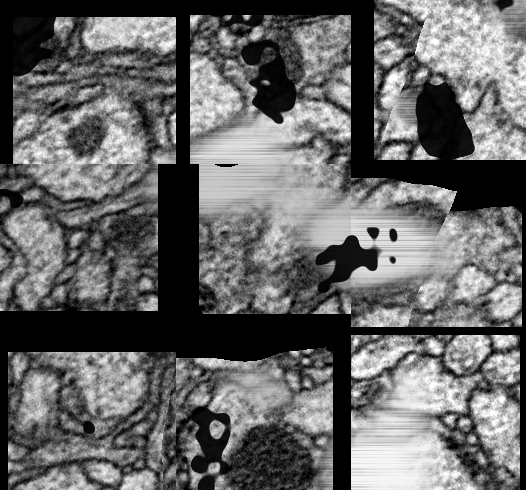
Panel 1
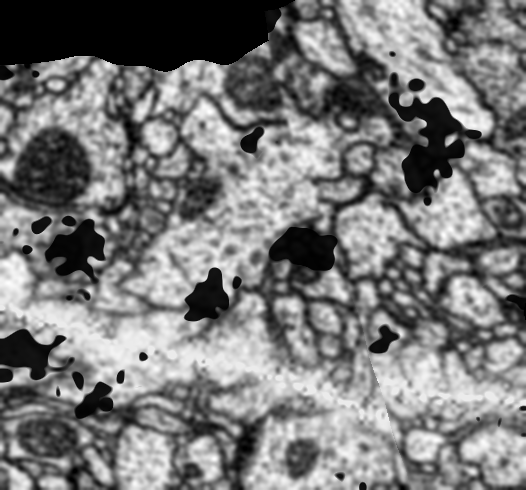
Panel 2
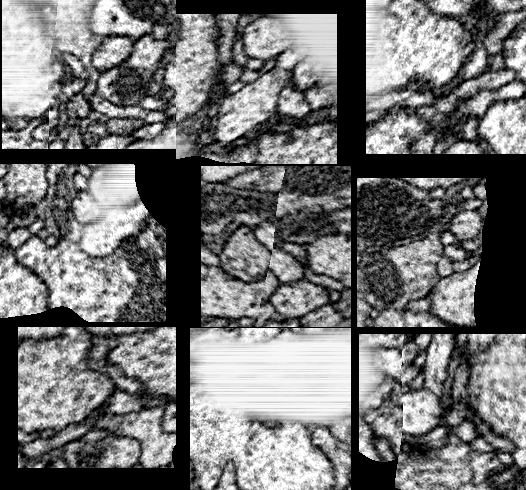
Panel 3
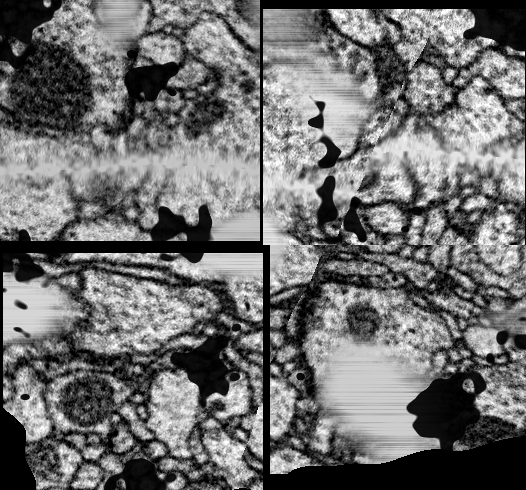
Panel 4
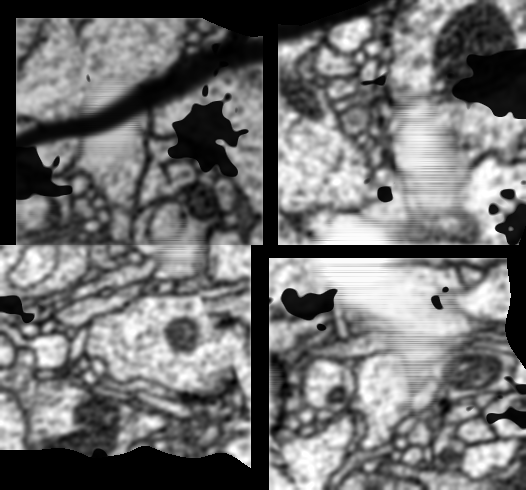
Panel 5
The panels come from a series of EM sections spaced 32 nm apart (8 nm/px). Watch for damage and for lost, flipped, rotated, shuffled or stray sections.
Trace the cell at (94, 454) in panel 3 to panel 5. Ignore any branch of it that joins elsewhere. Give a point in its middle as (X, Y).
(466, 373)

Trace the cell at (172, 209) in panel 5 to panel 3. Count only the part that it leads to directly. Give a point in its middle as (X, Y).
(114, 50)

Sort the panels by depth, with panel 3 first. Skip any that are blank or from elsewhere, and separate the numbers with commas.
3, 1, 4, 2, 5

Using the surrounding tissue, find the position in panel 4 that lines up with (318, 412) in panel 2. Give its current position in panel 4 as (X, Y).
(374, 286)

